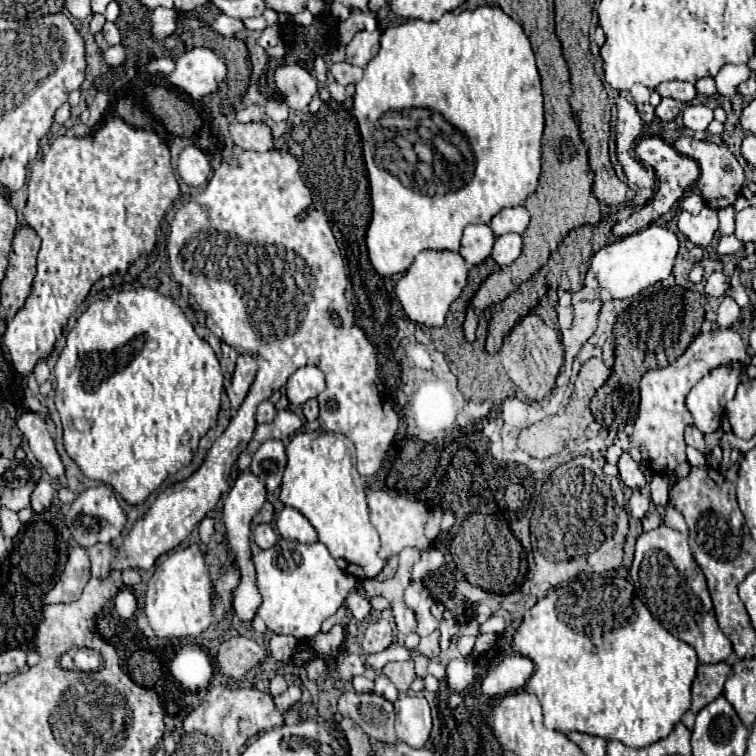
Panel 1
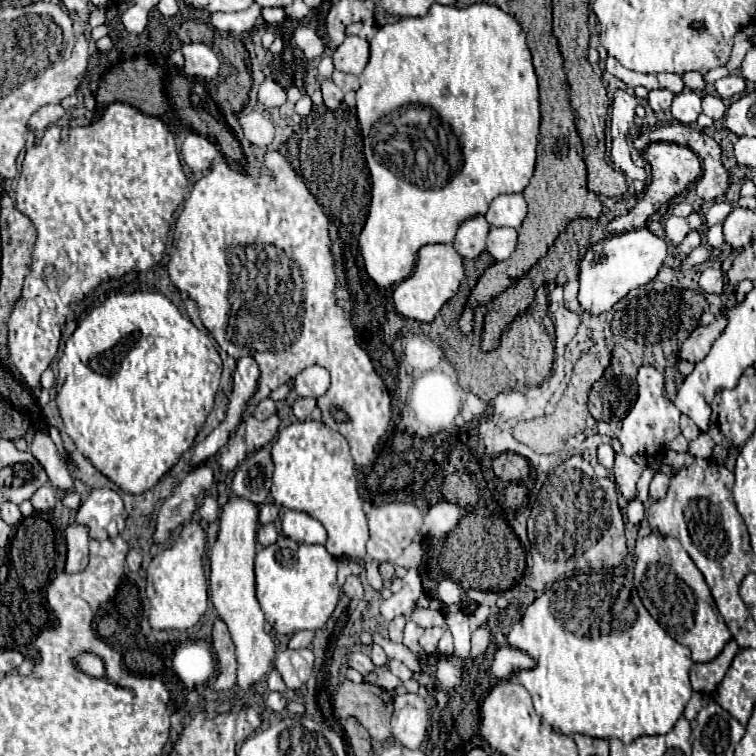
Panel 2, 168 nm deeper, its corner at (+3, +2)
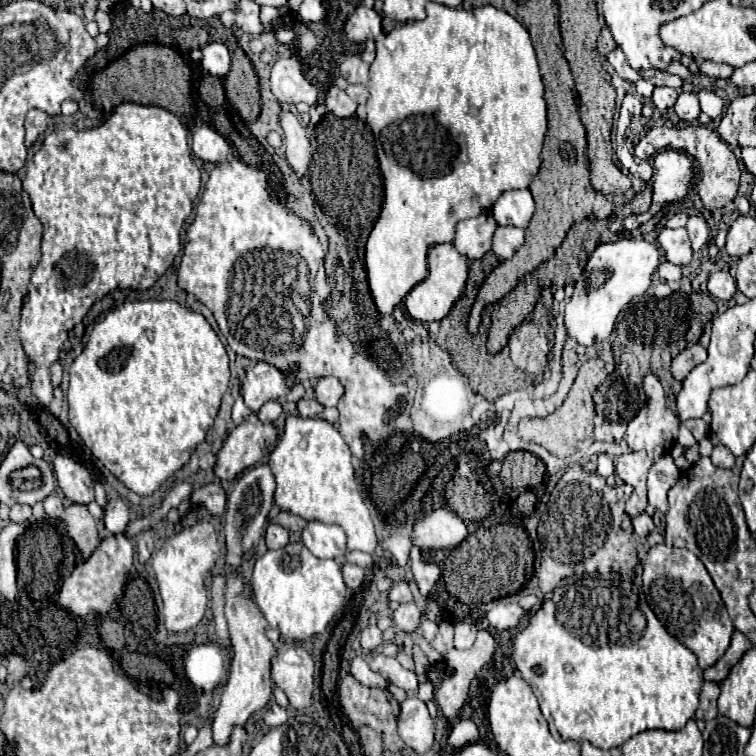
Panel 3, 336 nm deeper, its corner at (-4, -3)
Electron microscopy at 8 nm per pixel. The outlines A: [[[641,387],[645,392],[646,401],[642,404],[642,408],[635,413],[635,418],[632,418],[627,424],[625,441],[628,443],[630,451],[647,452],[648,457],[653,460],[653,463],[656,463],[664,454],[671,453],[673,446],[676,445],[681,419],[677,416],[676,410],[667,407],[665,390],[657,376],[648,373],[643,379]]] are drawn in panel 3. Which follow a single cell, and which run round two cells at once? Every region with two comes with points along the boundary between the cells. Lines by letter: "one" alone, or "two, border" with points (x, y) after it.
A: one

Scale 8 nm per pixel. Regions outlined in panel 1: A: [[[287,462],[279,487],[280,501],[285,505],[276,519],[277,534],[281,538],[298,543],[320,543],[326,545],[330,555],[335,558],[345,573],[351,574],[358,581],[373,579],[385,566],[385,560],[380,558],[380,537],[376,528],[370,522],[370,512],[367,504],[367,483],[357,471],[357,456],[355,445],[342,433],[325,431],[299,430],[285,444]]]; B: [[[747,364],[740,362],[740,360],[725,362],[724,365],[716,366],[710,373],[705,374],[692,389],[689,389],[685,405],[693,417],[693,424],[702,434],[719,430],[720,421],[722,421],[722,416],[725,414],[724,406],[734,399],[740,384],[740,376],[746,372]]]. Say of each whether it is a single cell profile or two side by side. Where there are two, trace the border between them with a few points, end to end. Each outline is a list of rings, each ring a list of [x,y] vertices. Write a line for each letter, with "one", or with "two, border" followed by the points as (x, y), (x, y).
A: two, border (285, 506), (295, 508), (312, 525), (319, 539)
B: one

